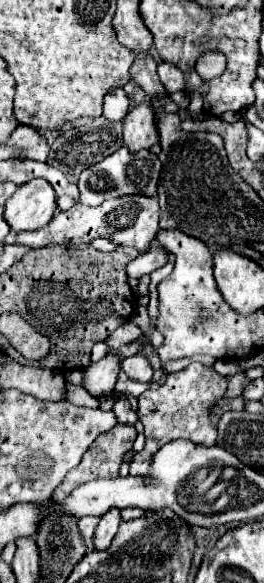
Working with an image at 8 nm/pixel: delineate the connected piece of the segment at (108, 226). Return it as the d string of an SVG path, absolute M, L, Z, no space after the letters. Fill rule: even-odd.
M121 196L115 200L105 200L101 206L91 208L76 202L75 206L67 212L59 212L57 218L53 218L45 228L39 232L19 232L17 244L43 248L49 244L49 240L55 240L55 244L89 244L93 238L111 238L113 242L121 246L131 246L141 252L145 252L147 244L155 238L159 232L159 206L157 196Z

